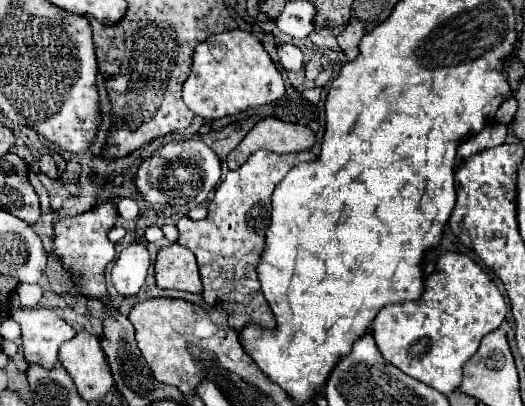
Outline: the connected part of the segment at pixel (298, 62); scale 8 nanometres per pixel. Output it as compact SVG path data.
M281 44L277 48L279 62L289 72L299 72L303 68L303 52L295 44Z

